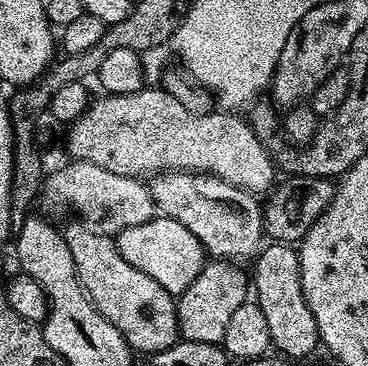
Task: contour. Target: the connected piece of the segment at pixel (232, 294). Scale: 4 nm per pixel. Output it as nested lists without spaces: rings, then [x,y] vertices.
[[[211,260],[204,265],[201,273],[197,276],[197,280],[193,280],[193,284],[189,284],[189,288],[185,288],[183,294],[178,295],[175,312],[179,321],[179,332],[184,339],[189,341],[205,341],[222,343],[225,336],[225,328],[233,317],[233,312],[242,306],[243,302],[249,298],[249,278],[243,275],[244,267],[230,260]]]

